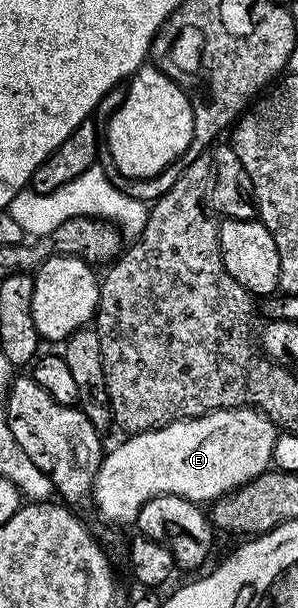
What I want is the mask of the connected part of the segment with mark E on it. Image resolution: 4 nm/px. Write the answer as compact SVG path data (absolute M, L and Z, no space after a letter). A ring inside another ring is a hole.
M215 409L200 417L190 417L187 421L174 421L162 425L159 429L150 429L144 433L130 434L115 450L108 452L95 476L95 486L91 497L95 509L107 521L115 525L127 525L138 522L139 512L151 497L177 495L186 501L210 503L216 497L247 485L255 477L268 472L273 455L273 443L277 436L277 426L258 409Z

